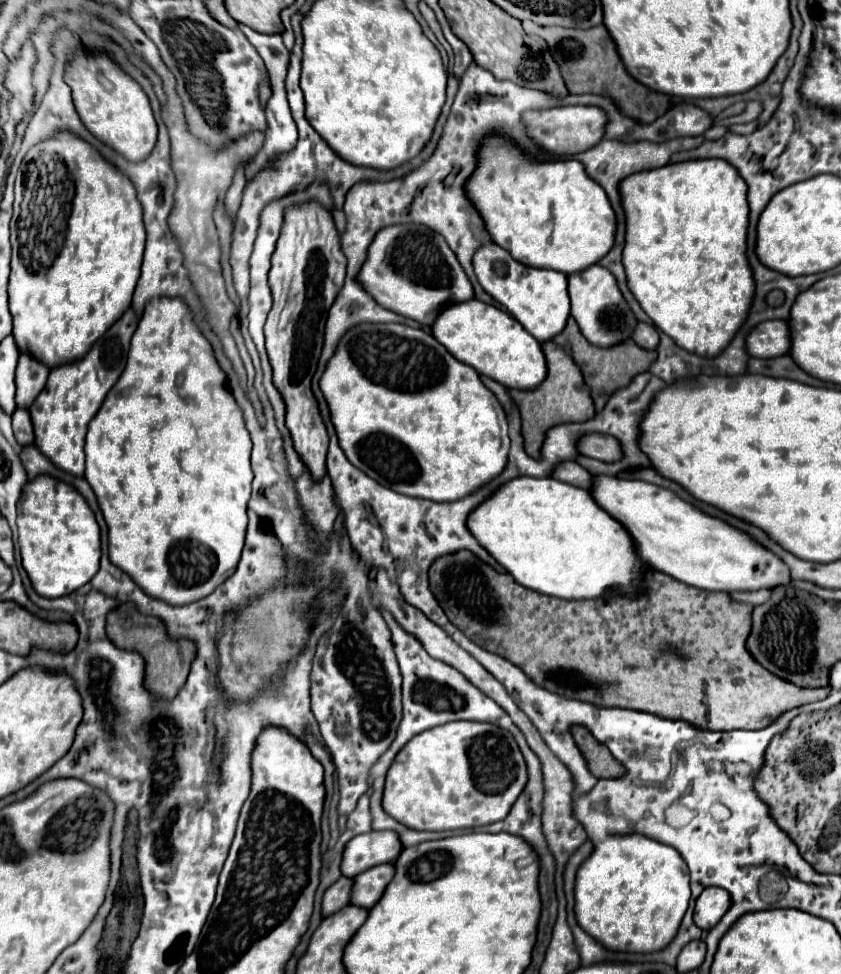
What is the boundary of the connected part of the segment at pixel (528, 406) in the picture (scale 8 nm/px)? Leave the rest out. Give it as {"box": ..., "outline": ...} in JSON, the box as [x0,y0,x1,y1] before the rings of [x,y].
{"box":[510,340,594,458],"outline":[[[552,340],[542,342],[542,350],[546,356],[548,374],[540,386],[534,390],[510,390],[512,400],[516,402],[520,416],[522,416],[522,436],[524,436],[524,448],[528,456],[538,458],[540,446],[544,442],[544,434],[548,428],[564,422],[582,422],[594,416],[594,404],[590,398],[590,392],[582,380],[582,372],[572,360],[570,354],[566,354],[564,348],[554,344]]]}

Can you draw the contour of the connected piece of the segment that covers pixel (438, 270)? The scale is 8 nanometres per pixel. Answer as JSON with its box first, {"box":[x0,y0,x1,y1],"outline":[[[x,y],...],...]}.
{"box":[358,224,474,326],"outline":[[[392,224],[376,232],[358,280],[380,306],[424,326],[436,320],[442,306],[474,298],[472,284],[456,254],[438,232],[422,224]]]}

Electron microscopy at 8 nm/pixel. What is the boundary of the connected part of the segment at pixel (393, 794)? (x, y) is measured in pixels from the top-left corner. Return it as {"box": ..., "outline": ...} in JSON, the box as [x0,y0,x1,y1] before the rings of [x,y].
{"box":[382,722,528,830],"outline":[[[448,722],[414,736],[396,756],[386,776],[382,806],[398,822],[414,830],[478,828],[504,820],[528,782],[524,756],[508,730],[484,722]]]}

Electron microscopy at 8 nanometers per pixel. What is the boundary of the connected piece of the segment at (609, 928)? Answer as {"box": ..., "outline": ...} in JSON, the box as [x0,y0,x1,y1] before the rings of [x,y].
{"box":[576,836,690,954],"outline":[[[608,836],[604,844],[594,848],[588,860],[580,866],[576,874],[576,922],[588,936],[592,936],[598,944],[608,950],[616,952],[636,952],[648,954],[666,948],[674,936],[678,934],[680,922],[688,910],[690,902],[690,880],[688,880],[688,866],[676,854],[674,848],[662,846],[660,842],[640,836]]]}

